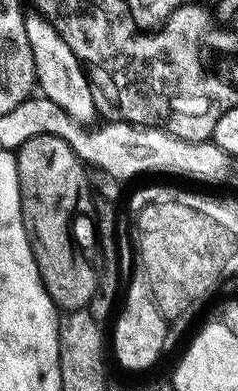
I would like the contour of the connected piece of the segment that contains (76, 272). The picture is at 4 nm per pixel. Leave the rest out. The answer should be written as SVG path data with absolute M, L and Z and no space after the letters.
M47 134L32 136L18 147L16 157L22 223L40 280L59 311L87 309L98 287L96 266L78 251L76 236L66 234L66 218L70 218L70 206L74 206L74 182L78 182L78 167L83 163L64 140Z

